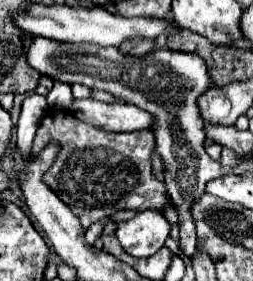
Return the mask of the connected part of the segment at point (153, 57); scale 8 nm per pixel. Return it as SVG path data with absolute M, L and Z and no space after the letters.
M36 37L28 51L28 63L54 81L64 81L70 85L80 83L92 89L108 91L124 103L132 103L156 117L156 125L152 129L156 135L156 147L164 159L166 187L178 213L180 249L186 259L192 259L192 253L196 251L196 225L190 209L202 193L198 179L210 179L226 173L226 169L208 157L202 147L206 137L204 125L200 125L202 117L196 109L196 97L210 87L204 61L194 53L172 53L168 49L146 53L144 57L128 57L118 49L96 49L96 45L72 45Z

